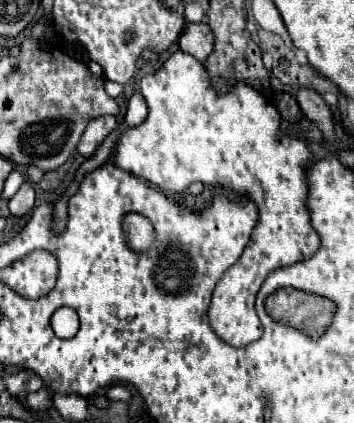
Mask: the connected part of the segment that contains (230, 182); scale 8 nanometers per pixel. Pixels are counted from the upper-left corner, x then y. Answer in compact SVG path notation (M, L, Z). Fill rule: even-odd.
M182 51L172 53L154 75L142 77L140 93L144 95L150 113L142 125L128 129L120 137L114 151L114 163L118 167L142 177L144 181L150 181L163 192L181 193L194 181L200 181L204 185L220 185L236 193L244 191L244 195L258 205L260 221L252 233L250 245L244 249L238 263L234 263L218 281L208 309L210 325L222 341L232 347L248 345L262 335L262 325L254 311L254 299L268 273L310 259L320 247L318 233L312 229L310 213L306 209L308 187L304 165L310 161L310 149L296 135L286 135L280 131L280 113L252 87L234 87L230 95L210 91L210 79L206 79L202 63Z

